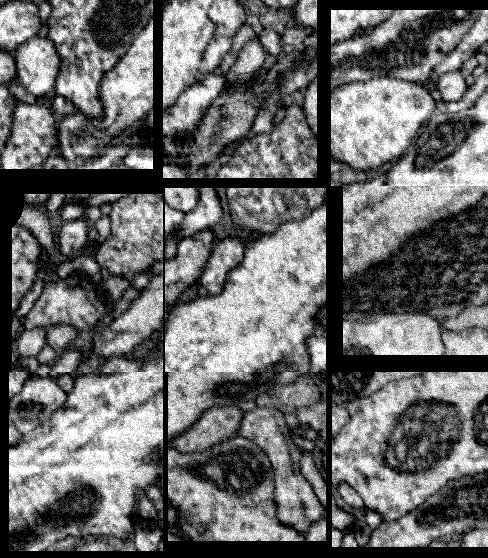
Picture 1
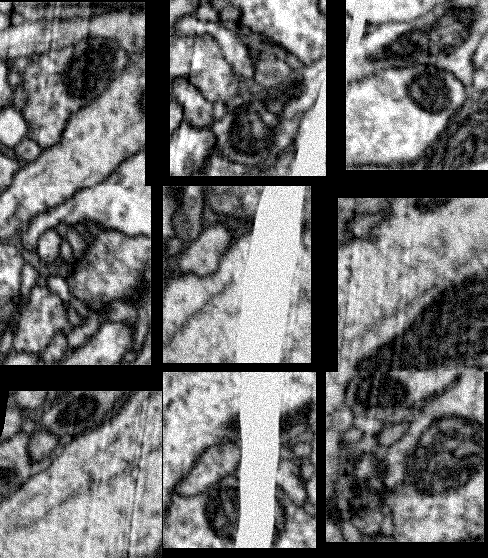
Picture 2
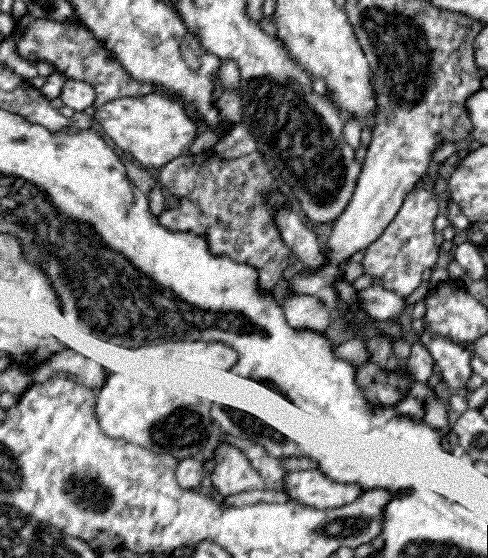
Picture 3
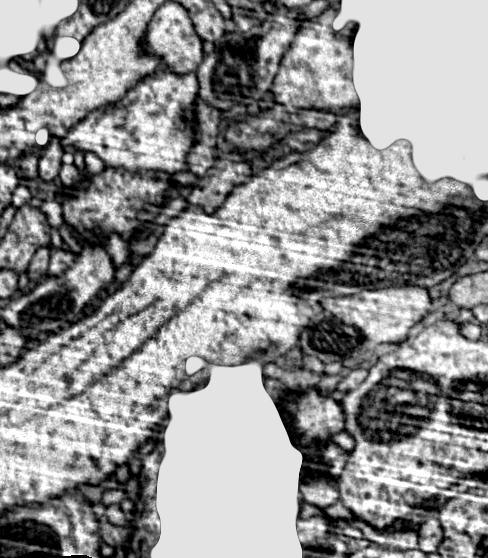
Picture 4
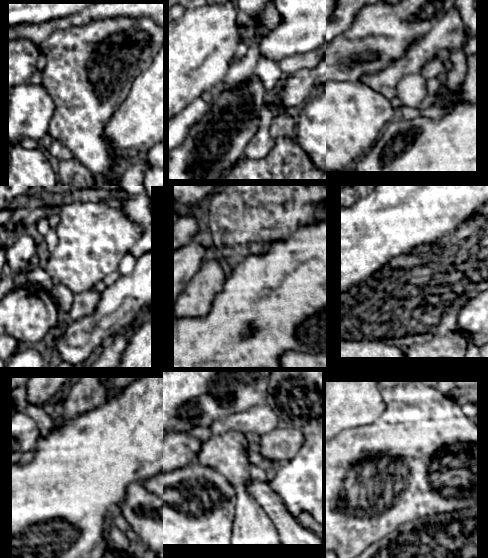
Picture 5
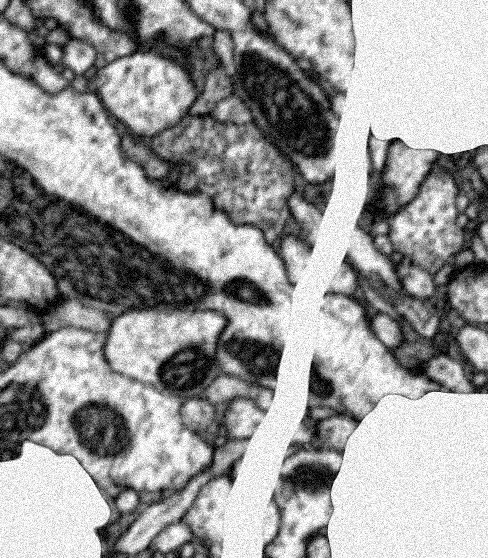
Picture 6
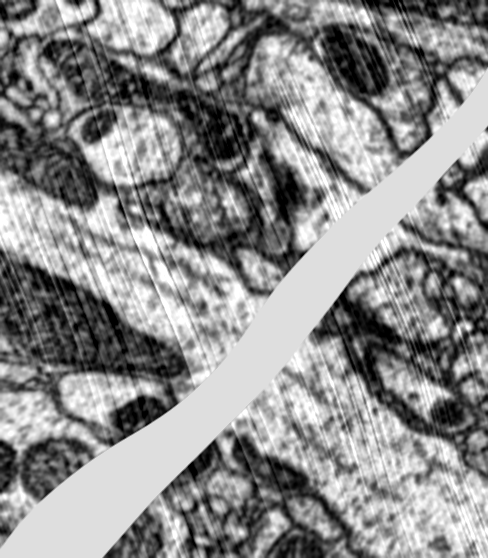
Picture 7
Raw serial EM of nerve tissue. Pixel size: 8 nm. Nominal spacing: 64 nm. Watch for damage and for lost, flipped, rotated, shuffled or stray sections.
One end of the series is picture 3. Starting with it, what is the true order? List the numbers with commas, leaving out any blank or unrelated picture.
3, 6, 5, 1, 7, 2, 4

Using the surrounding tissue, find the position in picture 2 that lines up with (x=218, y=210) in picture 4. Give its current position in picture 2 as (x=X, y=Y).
(x=211, y=271)

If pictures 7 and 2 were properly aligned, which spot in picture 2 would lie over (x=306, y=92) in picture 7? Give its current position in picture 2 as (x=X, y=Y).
(x=137, y=102)

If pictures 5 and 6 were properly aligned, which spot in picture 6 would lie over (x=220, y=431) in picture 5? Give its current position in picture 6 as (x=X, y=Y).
(x=259, y=404)

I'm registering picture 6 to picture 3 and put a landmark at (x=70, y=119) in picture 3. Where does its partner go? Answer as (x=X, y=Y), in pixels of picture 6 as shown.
(x=69, y=87)

